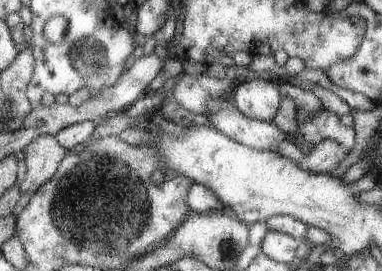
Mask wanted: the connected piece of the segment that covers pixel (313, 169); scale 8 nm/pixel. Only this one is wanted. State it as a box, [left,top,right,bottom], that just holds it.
[300,138,345,173]

